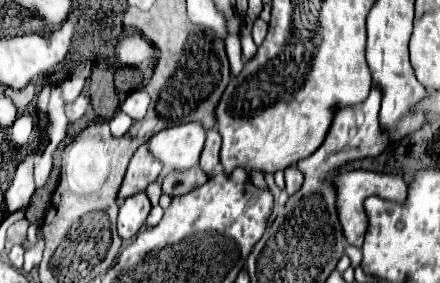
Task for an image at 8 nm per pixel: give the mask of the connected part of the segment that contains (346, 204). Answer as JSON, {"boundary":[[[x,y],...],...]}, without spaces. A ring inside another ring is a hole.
{"boundary":[[[352,170],[352,172],[340,172],[338,174],[338,214],[342,220],[342,230],[348,240],[348,244],[360,248],[364,244],[364,234],[368,228],[368,214],[364,210],[364,200],[368,196],[378,196],[388,202],[404,204],[408,194],[408,186],[400,176],[388,176],[388,174],[376,174],[366,170]]]}

